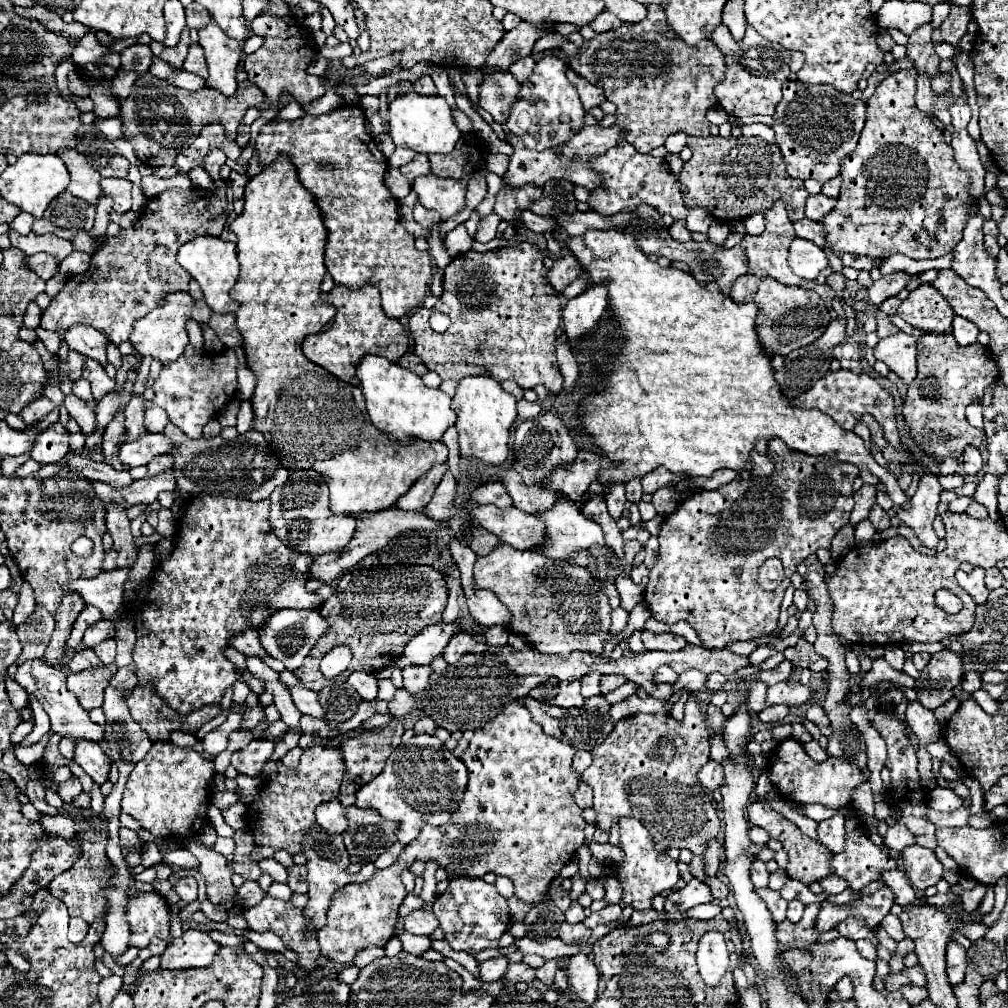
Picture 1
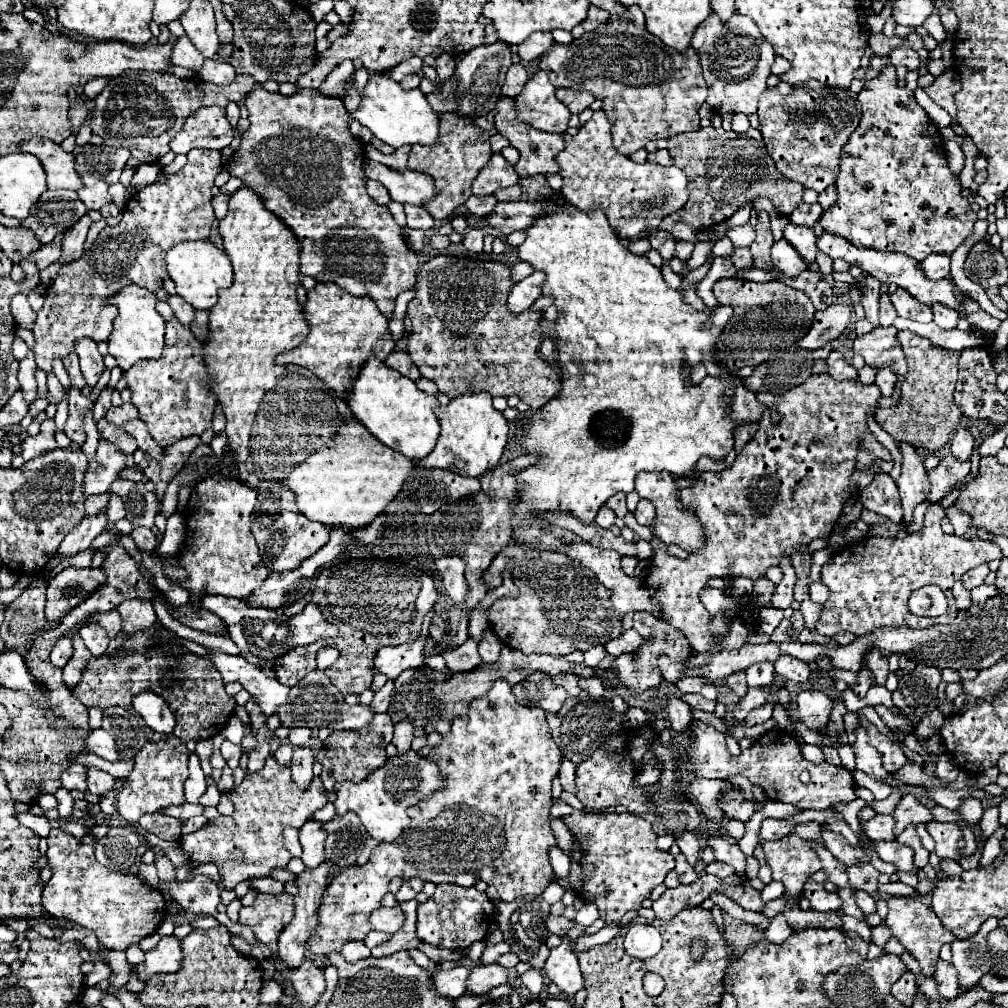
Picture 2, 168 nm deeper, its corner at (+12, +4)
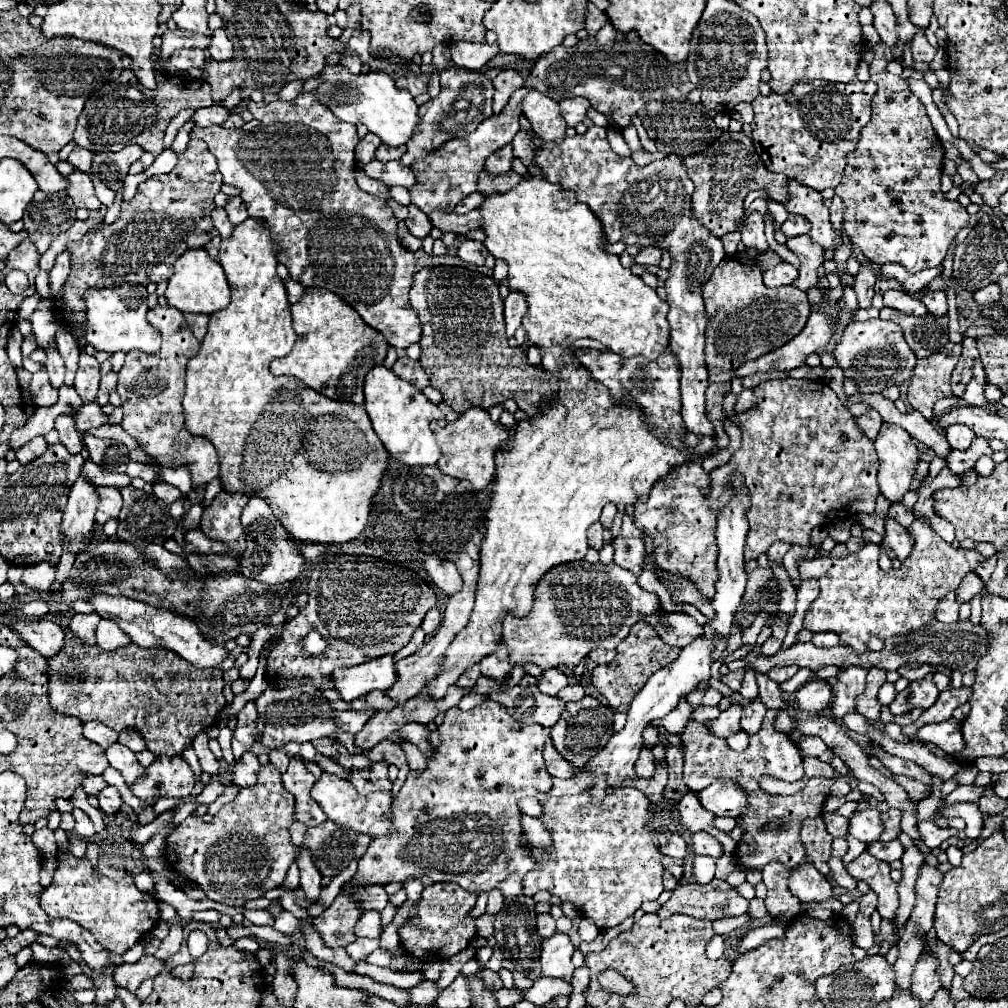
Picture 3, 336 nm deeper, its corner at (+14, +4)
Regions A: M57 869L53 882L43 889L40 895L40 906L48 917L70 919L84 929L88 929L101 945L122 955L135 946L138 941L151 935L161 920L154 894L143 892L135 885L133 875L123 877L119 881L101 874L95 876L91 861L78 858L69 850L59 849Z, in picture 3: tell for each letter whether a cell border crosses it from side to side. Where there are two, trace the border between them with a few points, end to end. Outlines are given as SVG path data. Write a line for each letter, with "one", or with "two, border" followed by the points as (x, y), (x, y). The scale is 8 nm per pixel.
A: one

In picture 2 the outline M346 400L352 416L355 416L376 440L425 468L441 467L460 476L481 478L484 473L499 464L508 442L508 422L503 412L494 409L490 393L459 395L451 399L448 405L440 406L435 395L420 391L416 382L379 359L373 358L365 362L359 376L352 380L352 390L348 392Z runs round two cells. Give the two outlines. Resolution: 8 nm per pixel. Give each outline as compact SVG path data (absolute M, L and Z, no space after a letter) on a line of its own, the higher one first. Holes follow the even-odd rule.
M379 359L365 362L359 376L352 380L352 390L347 395L352 416L367 428L382 445L402 453L407 460L418 463L430 456L440 435L436 410L440 403L435 395L420 391L416 382L401 375Z
M490 393L463 394L451 399L446 406L436 410L440 435L430 456L417 464L425 468L441 467L465 477L481 478L484 473L499 464L508 442L509 426L503 415L494 409Z

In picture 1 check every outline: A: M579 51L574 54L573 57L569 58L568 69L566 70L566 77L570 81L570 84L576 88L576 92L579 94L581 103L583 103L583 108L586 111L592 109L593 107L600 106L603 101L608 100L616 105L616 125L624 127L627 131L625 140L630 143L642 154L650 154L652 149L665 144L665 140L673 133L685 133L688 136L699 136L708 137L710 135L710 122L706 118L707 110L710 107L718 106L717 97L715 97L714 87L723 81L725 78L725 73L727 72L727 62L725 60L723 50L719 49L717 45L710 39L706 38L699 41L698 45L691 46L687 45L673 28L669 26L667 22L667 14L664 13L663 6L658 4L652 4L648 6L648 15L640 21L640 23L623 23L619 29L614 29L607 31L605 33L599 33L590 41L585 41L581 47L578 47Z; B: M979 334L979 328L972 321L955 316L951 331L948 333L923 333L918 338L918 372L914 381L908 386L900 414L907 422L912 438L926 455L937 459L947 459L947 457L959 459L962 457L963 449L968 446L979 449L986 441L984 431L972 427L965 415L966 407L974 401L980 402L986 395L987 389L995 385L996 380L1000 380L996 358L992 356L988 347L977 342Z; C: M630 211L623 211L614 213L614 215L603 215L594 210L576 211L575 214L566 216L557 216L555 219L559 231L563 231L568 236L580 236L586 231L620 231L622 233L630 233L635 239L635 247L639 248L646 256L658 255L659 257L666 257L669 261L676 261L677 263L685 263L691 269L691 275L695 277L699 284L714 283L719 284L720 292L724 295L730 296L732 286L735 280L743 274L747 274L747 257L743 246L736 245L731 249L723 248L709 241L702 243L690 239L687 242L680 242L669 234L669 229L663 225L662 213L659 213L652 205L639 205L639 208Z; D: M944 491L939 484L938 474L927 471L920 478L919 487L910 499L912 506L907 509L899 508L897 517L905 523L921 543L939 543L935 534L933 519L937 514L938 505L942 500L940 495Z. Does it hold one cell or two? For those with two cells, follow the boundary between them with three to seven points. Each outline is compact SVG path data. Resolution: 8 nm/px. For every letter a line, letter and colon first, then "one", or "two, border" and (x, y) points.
A: two, border (569, 66), (581, 76), (598, 85), (603, 90), (606, 99)
B: two, border (951, 331), (954, 338), (961, 345), (976, 342)
C: one
D: one

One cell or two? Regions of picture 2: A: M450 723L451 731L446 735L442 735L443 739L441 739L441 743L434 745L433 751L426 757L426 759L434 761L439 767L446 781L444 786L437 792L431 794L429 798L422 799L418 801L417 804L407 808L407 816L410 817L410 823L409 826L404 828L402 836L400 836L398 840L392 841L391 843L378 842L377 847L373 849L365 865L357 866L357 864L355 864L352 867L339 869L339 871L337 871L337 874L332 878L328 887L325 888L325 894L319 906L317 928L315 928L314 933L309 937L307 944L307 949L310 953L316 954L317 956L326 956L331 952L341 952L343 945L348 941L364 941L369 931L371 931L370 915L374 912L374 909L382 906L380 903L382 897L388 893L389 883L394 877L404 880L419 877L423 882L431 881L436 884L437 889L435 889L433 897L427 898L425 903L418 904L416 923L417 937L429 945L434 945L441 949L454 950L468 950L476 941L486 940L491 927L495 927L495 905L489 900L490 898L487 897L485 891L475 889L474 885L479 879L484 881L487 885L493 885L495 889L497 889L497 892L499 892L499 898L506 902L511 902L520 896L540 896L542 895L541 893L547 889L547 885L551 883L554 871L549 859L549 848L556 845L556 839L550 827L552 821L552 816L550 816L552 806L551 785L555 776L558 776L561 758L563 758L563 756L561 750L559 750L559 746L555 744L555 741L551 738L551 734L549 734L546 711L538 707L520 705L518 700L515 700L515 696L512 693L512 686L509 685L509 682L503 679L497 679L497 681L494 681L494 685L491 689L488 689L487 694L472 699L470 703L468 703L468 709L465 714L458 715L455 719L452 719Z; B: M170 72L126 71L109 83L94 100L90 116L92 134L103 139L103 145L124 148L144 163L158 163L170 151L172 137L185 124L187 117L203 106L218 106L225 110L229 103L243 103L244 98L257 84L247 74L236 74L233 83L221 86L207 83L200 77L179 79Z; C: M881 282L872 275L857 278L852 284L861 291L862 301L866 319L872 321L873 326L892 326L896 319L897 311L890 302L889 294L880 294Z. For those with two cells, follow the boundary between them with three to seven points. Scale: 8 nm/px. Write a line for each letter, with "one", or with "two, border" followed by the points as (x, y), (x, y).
A: two, border (436, 884), (448, 882), (466, 887), (473, 886)
B: one
C: two, border (880, 294), (879, 310), (879, 325)

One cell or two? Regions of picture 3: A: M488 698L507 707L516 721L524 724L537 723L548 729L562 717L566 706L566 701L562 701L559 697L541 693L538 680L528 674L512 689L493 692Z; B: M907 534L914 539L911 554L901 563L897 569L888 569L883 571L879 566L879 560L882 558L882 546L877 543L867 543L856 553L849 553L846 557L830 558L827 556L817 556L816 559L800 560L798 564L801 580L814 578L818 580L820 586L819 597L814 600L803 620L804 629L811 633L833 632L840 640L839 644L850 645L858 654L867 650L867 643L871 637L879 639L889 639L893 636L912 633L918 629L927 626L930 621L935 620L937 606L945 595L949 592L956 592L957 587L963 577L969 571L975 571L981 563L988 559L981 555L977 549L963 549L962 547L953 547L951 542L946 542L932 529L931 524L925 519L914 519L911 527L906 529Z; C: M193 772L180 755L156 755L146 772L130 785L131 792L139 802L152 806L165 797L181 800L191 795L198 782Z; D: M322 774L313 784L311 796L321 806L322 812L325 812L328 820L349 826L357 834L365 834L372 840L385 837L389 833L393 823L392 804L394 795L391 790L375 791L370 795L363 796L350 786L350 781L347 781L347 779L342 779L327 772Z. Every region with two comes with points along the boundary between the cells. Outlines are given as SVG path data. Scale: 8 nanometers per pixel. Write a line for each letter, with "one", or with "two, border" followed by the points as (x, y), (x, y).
A: one
B: one
C: one
D: one

